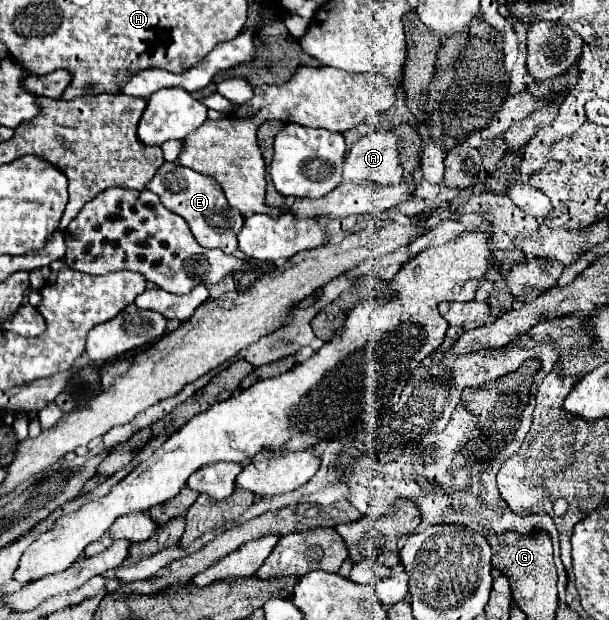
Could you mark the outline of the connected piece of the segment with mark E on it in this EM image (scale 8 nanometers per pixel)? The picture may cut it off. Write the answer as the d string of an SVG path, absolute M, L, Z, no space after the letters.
M173 161L165 163L155 173L155 177L147 183L147 189L157 193L169 211L181 215L189 223L195 239L203 247L221 249L225 253L233 253L237 249L237 233L243 227L243 217L239 211L227 207L225 195L221 193L221 187L217 185L217 181L213 181L213 177L205 177L205 173L197 173Z

